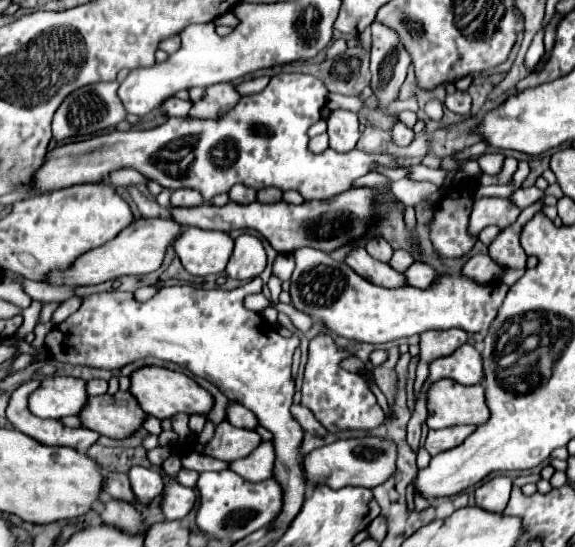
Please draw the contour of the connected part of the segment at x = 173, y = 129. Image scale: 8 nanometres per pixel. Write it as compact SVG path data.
M277 74L265 90L241 96L237 106L219 120L169 118L151 130L115 130L83 142L57 146L47 152L45 164L29 188L51 192L73 184L97 182L119 168L135 168L163 188L197 188L205 202L221 192L229 192L233 184L245 184L255 190L275 186L283 192L297 190L305 200L323 200L349 190L351 182L367 174L373 162L397 168L397 160L387 152L375 154L357 148L335 152L327 148L321 154L313 154L307 148L307 130L319 120L327 92L323 82L311 74Z

